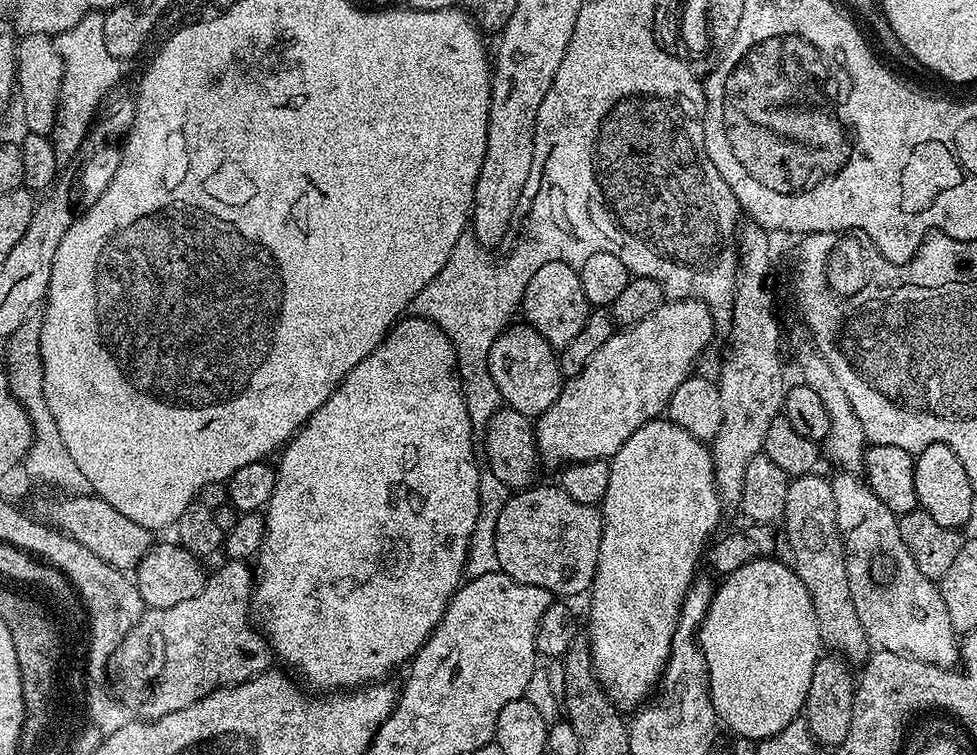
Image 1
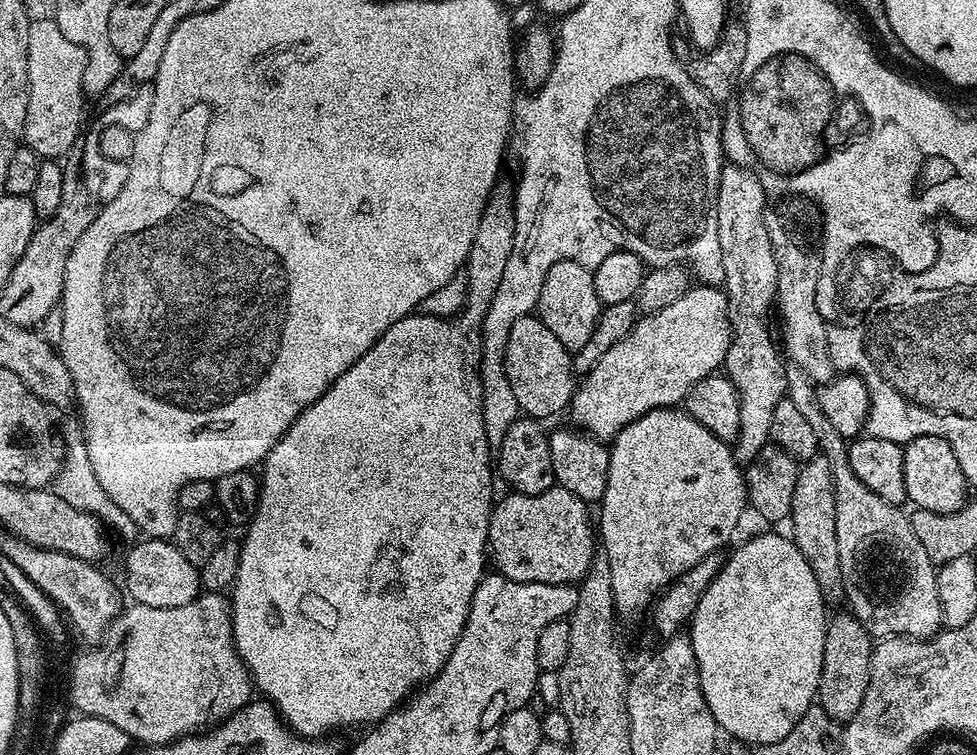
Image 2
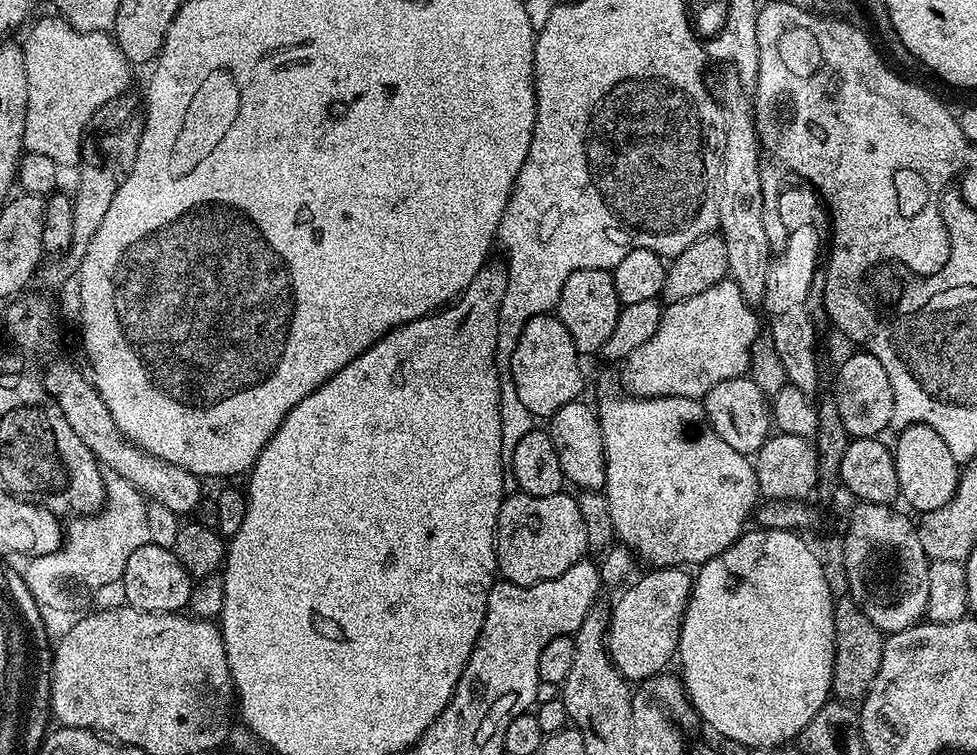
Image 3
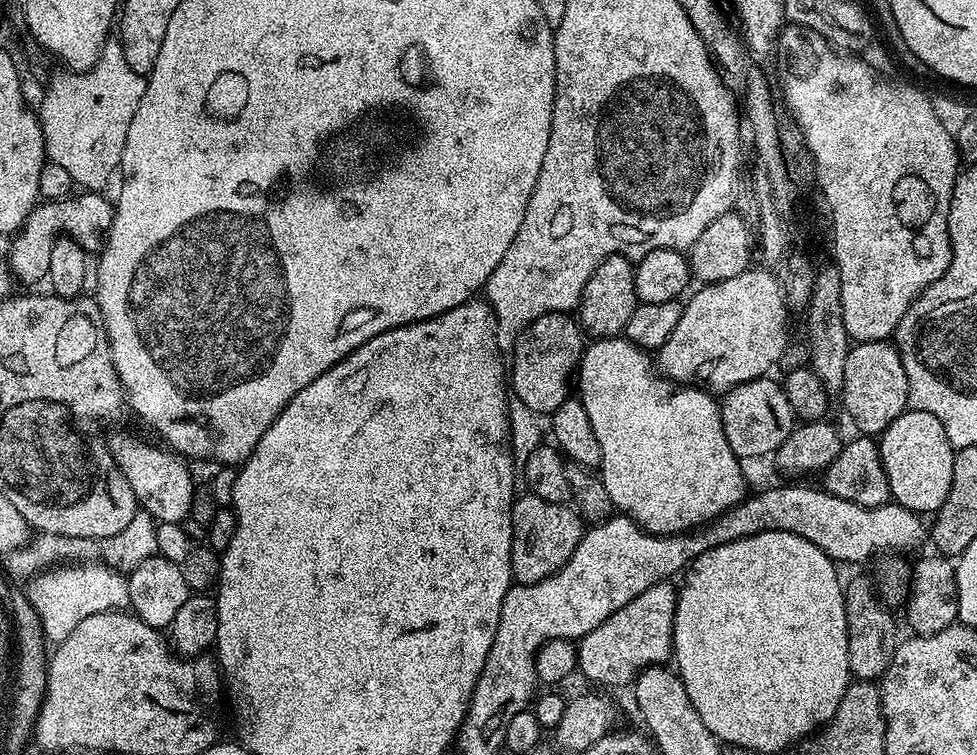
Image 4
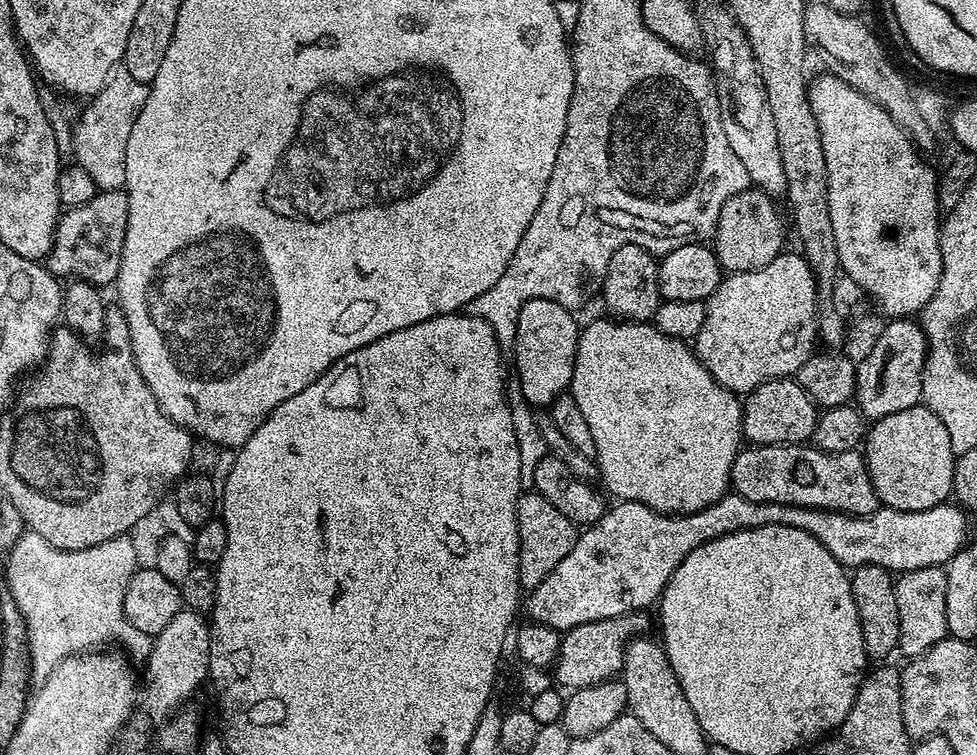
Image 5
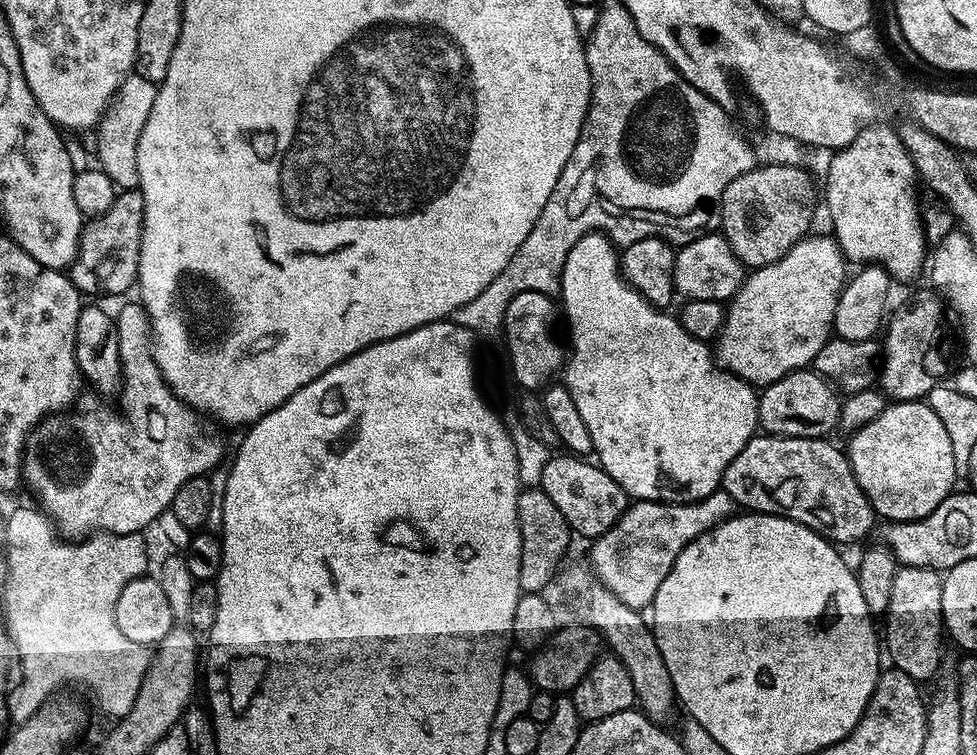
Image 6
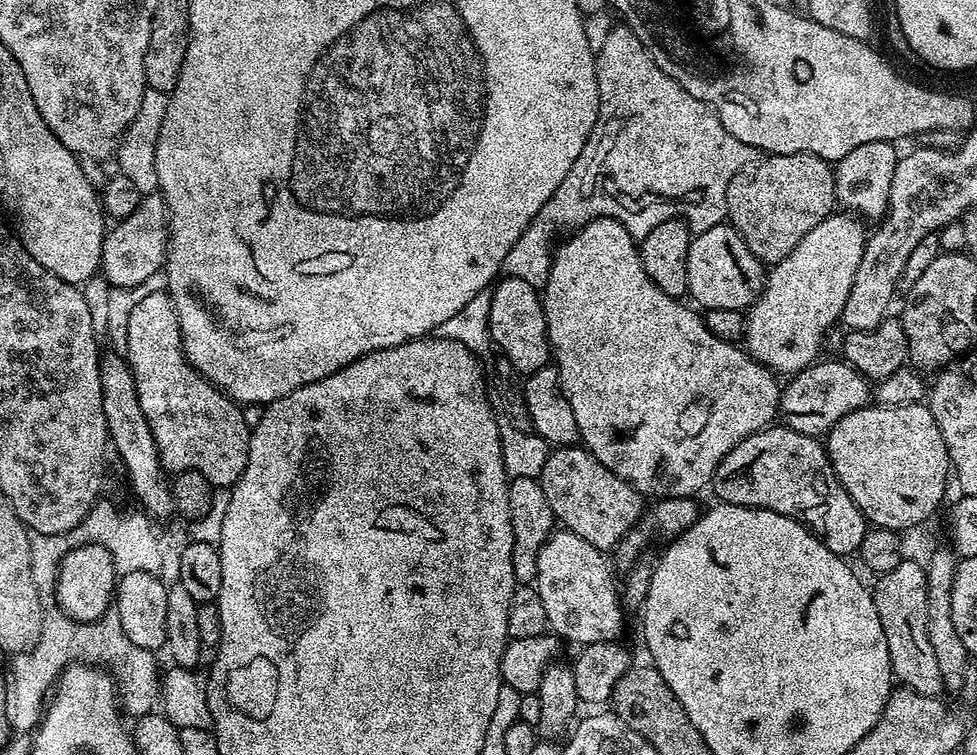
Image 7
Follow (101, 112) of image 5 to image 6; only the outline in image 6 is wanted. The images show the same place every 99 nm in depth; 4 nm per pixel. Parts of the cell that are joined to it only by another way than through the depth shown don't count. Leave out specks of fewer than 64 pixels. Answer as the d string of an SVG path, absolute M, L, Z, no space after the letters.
M130 74L120 84L120 91L112 98L104 116L99 122L96 136L95 163L116 183L117 189L136 190L140 187L138 178L138 140L142 138L142 126L150 118L150 109L154 106L157 85L146 78Z

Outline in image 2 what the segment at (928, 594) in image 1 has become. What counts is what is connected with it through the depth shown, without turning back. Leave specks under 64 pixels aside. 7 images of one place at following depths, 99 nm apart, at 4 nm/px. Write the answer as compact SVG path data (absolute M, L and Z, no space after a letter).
M787 365L785 372L787 399L813 427L819 453L830 462L834 474L838 562L847 607L873 638L910 636L914 640L927 640L935 636L942 628L936 585L938 568L914 534L909 513L904 513L901 505L878 498L874 490L866 490L858 482L858 474L850 470L848 461L849 441L834 430L834 424L823 414L817 385L796 365Z

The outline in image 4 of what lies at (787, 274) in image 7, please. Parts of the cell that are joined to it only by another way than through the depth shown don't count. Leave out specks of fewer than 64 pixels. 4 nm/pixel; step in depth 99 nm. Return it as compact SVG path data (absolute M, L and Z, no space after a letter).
M760 268L726 278L726 282L705 284L701 292L687 297L674 334L658 349L658 368L663 375L677 384L723 394L771 373L768 371L788 348L790 303L783 283L772 277L771 271Z

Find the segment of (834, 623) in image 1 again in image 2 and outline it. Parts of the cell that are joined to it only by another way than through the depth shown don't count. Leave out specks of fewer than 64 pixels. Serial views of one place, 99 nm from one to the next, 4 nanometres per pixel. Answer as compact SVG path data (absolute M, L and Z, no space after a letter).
M822 454L800 464L798 483L794 486L794 502L790 525L790 539L802 552L802 558L810 564L814 578L818 580L825 593L841 587L840 563L838 562L838 534L836 533L836 503L834 502L834 474L830 462Z

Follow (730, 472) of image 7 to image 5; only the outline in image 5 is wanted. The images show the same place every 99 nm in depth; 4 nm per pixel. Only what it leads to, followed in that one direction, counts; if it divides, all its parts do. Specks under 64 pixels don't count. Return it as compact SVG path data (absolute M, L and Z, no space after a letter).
M807 443L761 444L745 447L736 453L732 463L730 488L735 495L750 498L750 502L801 504L804 508L824 508L828 512L845 512L848 516L868 516L881 507L868 473L865 457L859 451L823 452L822 449L809 446Z

